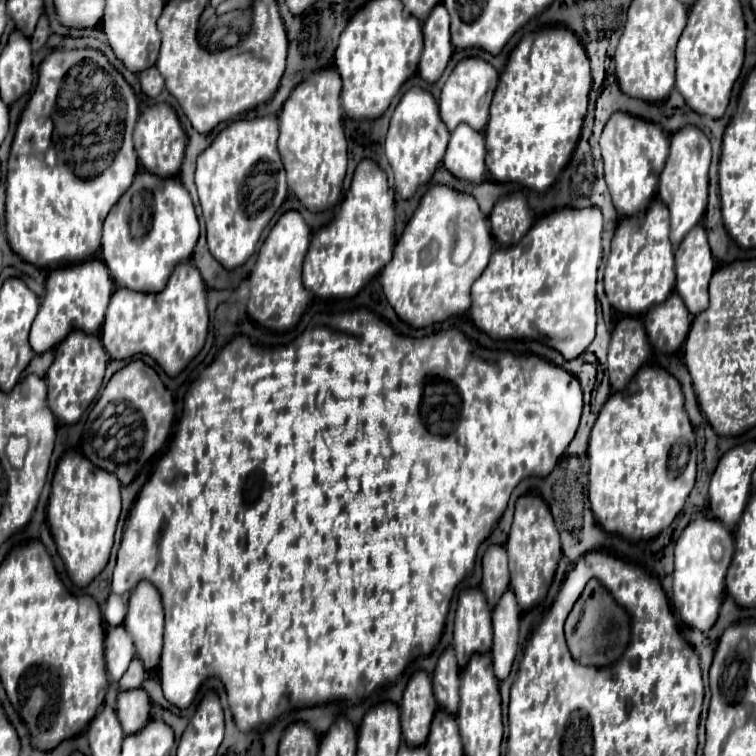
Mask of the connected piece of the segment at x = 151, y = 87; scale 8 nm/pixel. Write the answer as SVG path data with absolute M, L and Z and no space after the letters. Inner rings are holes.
M150 67L140 73L140 85L148 97L156 97L164 89L164 79L160 77L156 67Z

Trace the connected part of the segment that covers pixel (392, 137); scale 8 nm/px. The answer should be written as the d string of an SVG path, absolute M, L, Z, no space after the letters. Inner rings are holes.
M418 87L410 89L400 99L400 103L398 103L394 115L392 115L388 135L386 135L386 157L388 157L388 163L390 163L392 171L394 171L394 189L402 199L410 199L420 185L424 185L424 183L428 183L432 179L436 169L442 165L446 147L448 147L448 129L444 127L444 123L440 119L436 99L424 89L418 89Z

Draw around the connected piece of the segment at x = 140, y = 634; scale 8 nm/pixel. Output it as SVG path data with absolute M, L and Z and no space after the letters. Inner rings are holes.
M142 581L130 593L124 627L132 635L136 655L146 667L146 671L150 673L158 669L164 637L164 611L160 593L152 583Z

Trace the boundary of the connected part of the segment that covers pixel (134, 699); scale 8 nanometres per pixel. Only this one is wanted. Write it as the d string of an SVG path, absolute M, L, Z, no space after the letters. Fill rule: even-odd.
M144 689L122 691L116 699L116 713L126 735L138 733L150 721L150 697Z

